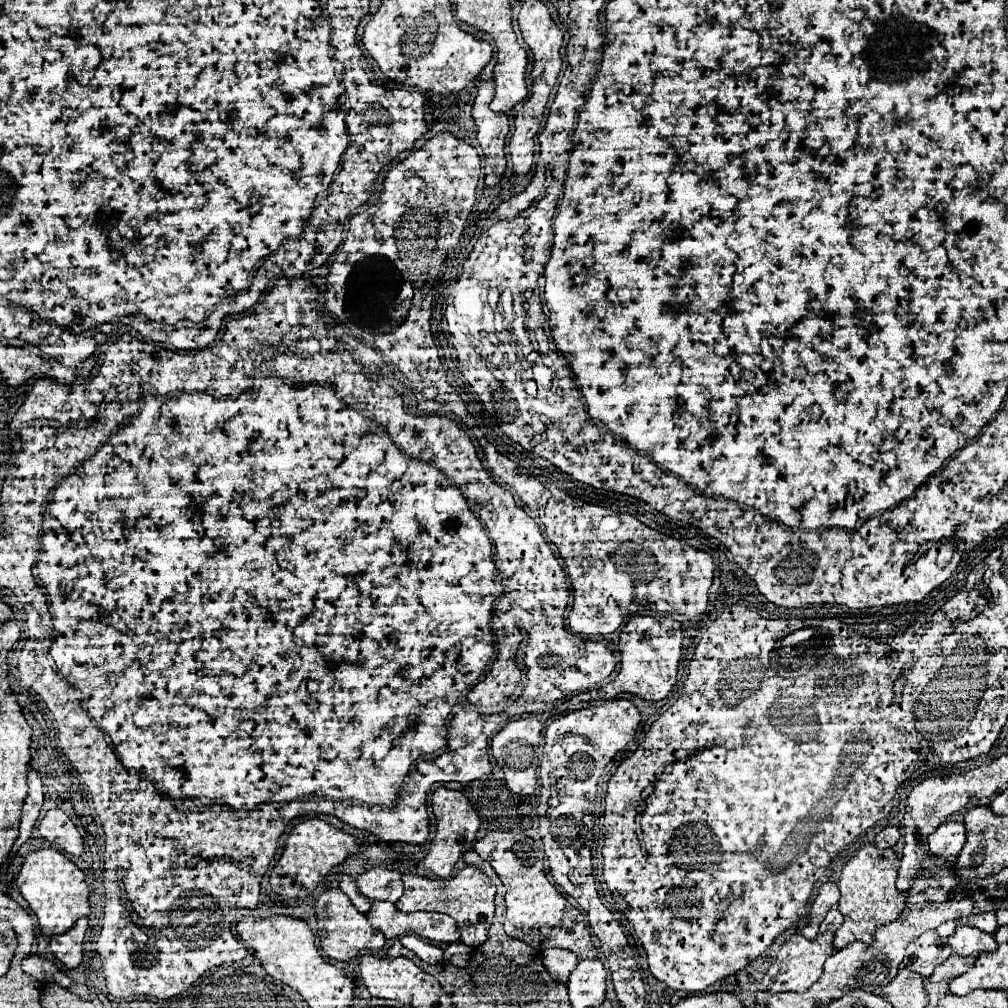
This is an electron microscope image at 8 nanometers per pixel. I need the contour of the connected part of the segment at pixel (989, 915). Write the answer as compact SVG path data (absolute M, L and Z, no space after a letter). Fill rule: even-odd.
M984 912L984 914L970 914L970 916L962 916L960 918L960 924L964 926L972 926L972 928L978 928L982 932L996 932L998 924L996 924L996 914L994 912Z

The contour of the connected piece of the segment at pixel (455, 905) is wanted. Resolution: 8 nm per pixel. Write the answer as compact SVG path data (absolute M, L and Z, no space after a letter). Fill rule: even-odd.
M466 866L454 878L448 878L448 880L442 880L442 878L430 880L416 874L403 874L401 877L404 882L404 894L396 902L396 908L400 912L410 914L416 910L430 910L430 912L452 914L460 930L460 942L476 948L488 940L488 928L494 916L496 886L490 884L490 878L484 872L480 872L474 866Z

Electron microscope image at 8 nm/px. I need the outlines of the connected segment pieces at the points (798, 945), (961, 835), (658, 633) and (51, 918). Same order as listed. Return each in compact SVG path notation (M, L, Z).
M832 908L826 918L820 924L820 934L816 940L808 940L802 934L794 934L790 940L786 940L786 944L780 948L778 956L774 958L768 974L764 976L762 984L756 993L756 1001L763 1002L765 999L773 996L776 992L806 992L820 976L822 976L822 966L826 962L828 956L834 954L834 934L840 928L840 924L844 922L844 916L840 914L840 910Z
M944 822L928 838L930 838L932 854L936 854L944 860L954 860L964 846L966 828L964 828L964 824L958 824L958 822Z
M632 616L630 622L624 626L620 634L620 654L622 654L622 668L610 684L591 692L580 693L567 701L569 705L576 705L582 701L612 700L622 694L634 694L642 700L656 702L670 694L672 686L676 684L676 672L680 662L680 648L682 648L682 626L674 618L658 618L658 616Z
M40 848L30 852L20 868L20 874L16 876L16 886L20 888L20 894L28 902L30 910L36 914L44 936L64 934L76 924L78 918L86 918L90 914L90 890L86 886L84 872L54 848Z

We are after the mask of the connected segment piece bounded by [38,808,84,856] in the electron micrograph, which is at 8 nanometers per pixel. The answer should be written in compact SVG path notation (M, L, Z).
M52 808L46 812L46 816L40 820L38 826L40 838L58 844L64 852L72 854L72 856L80 856L84 846L82 846L82 838L74 826L74 822L60 810L60 808Z

